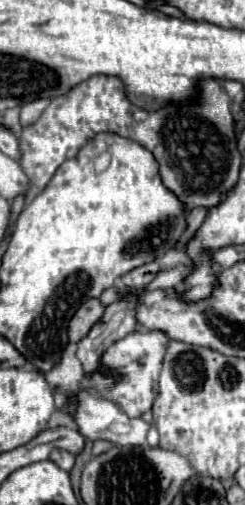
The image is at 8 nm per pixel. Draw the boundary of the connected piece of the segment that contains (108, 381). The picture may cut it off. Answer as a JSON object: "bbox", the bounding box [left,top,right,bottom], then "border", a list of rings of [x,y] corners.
{"bbox":[79,331,169,420],"border":[[[135,331],[135,333],[129,333],[127,337],[115,341],[115,343],[105,351],[105,355],[103,355],[103,359],[101,359],[103,367],[115,369],[115,371],[123,373],[123,377],[121,377],[121,379],[115,379],[115,377],[111,377],[111,375],[107,375],[107,373],[95,373],[95,375],[91,375],[91,377],[83,377],[79,389],[87,389],[87,387],[89,387],[89,389],[97,391],[101,397],[115,401],[117,405],[123,407],[123,411],[125,411],[129,417],[141,417],[144,413],[144,415],[148,416],[148,419],[150,418],[152,420],[152,417],[149,417],[149,414],[145,414],[145,411],[150,412],[149,409],[151,409],[151,405],[153,405],[153,401],[155,401],[155,397],[157,397],[157,381],[159,381],[159,373],[161,373],[161,363],[163,363],[163,355],[165,355],[165,345],[167,345],[167,341],[169,341],[167,335],[161,333],[161,331]]]}

